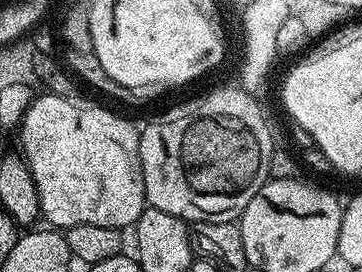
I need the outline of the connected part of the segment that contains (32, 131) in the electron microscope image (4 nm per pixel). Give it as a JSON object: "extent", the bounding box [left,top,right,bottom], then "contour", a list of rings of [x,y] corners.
{"extent":[17,92,148,228],"contour":[[[51,92],[40,94],[39,98],[37,95],[31,101],[26,113],[21,115],[17,130],[18,138],[22,141],[20,153],[26,159],[40,196],[42,218],[50,221],[47,223],[54,228],[69,228],[76,224],[133,227],[148,206],[142,162],[138,158],[139,127],[134,127],[128,119],[102,106],[81,106],[81,101],[64,99]]]}

